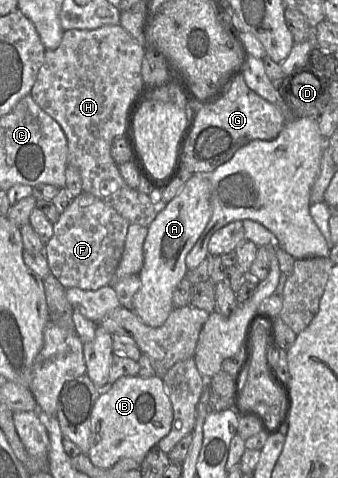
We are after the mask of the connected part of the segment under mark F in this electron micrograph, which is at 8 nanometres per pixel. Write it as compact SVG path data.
M82 192L53 224L53 236L45 245L51 273L67 288L95 291L112 282L120 262L130 223L113 207Z

